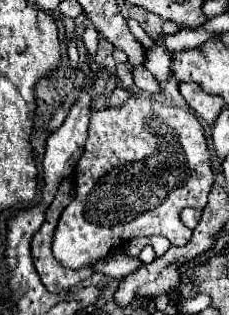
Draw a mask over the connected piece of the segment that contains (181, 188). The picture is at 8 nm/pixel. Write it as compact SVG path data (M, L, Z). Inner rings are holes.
M129 90L129 100L125 104L101 112L95 110L91 114L89 138L75 168L75 198L63 210L55 228L53 254L61 266L77 270L105 258L109 250L133 238L161 234L169 238L171 246L185 246L191 238L191 230L179 220L179 212L187 206L205 208L213 180L211 154L197 116L177 106L161 106L161 102L149 100L137 90Z

